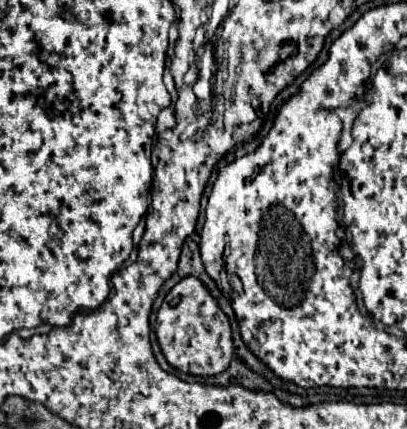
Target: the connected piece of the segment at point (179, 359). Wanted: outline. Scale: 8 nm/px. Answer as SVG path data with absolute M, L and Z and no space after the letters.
M193 276L183 278L165 296L157 312L157 340L167 362L183 374L215 376L221 374L233 358L231 326L209 290Z

